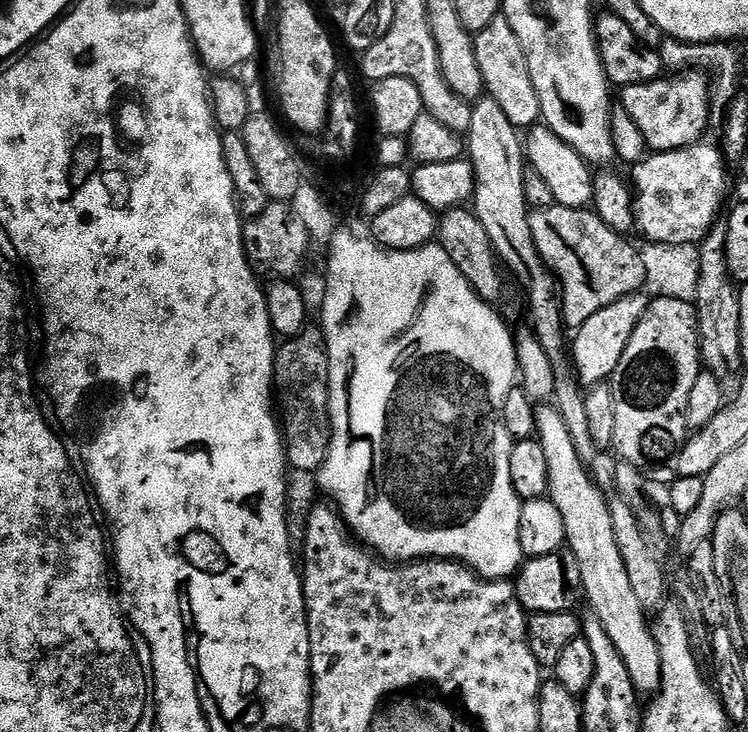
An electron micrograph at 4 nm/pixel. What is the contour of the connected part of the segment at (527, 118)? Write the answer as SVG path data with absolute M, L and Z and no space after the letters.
M501 14L497 20L490 22L490 26L486 26L486 30L475 33L474 39L478 70L482 70L487 95L502 106L503 113L517 130L531 129L541 119L540 103L534 82L530 82L530 66L526 62L522 42L518 42L518 34L514 34L510 22Z

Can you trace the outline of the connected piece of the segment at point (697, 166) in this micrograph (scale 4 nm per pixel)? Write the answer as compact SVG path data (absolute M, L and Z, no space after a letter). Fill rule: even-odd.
M709 142L693 144L691 148L679 148L673 152L657 152L631 169L634 185L635 231L644 235L649 245L695 244L699 245L709 231L718 223L716 215L724 200L723 151Z

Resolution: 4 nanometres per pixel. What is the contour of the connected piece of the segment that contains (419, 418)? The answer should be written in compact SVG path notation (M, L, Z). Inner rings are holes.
M340 230L331 240L331 250L332 261L328 264L328 272L326 271L322 331L324 343L328 346L328 417L332 419L332 441L326 462L318 473L319 491L329 492L336 499L332 499L335 507L347 527L358 537L359 543L385 561L415 562L425 558L439 558L466 564L486 580L508 580L515 577L526 557L518 538L522 501L510 482L510 454L514 441L507 432L504 412L507 396L518 384L516 341L513 333L508 333L503 318L495 312L496 308L480 299L467 278L458 270L458 266L440 246L415 248L409 252L389 252L371 239L359 240L358 237ZM364 432L368 432L368 436L372 436L372 444L376 444L376 480L380 480L380 488L376 488L372 496L380 500L380 508L364 508ZM384 480L388 480L388 492L396 492L396 500L388 500L388 510L392 508L392 504L396 504L396 518L408 520L407 530L390 526L389 514L384 511Z

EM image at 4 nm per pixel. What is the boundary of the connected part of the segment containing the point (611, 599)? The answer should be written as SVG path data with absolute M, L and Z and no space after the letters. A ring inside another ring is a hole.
M555 407L535 409L535 439L546 450L548 467L548 496L558 506L564 523L564 539L567 547L579 563L581 589L588 600L593 615L598 617L614 642L622 660L626 662L631 680L639 693L659 691L661 684L661 656L655 635L646 624L647 613L632 590L632 584L619 553L611 526L609 501L604 500L598 485L592 481L589 465L582 462L574 446L574 438L566 428L566 422Z

